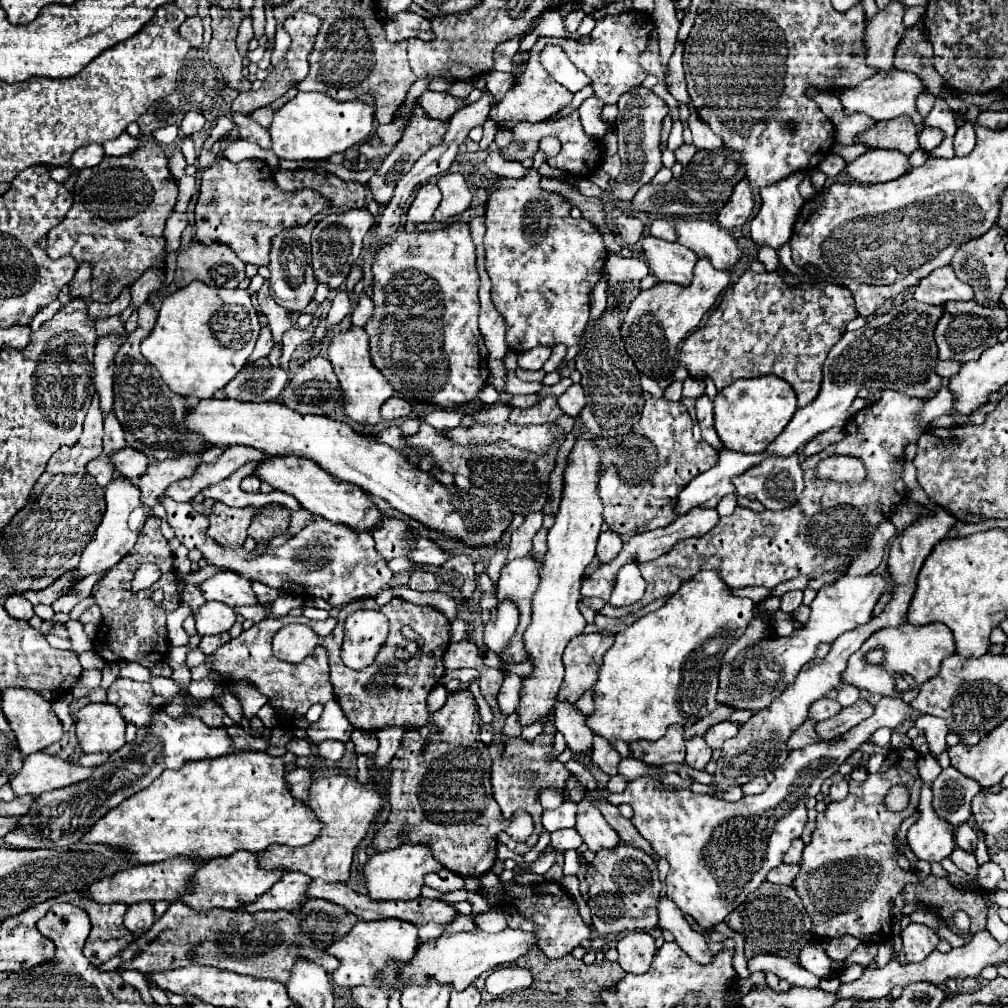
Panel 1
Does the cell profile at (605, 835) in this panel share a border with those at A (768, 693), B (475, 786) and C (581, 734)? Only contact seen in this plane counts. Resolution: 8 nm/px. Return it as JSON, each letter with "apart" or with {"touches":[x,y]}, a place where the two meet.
{"A":"apart","B":"apart","C":"apart"}

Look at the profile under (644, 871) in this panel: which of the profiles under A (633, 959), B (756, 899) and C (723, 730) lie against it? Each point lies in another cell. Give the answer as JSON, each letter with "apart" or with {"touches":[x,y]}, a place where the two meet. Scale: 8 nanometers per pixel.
{"A":{"touches":[632,931]},"B":"apart","C":"apart"}

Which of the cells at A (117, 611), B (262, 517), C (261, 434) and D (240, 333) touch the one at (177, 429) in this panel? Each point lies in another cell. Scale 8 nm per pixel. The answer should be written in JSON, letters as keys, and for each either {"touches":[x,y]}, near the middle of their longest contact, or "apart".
{"A":"apart","B":"apart","C":{"touches":[192,433]},"D":{"touches":[154,365]}}

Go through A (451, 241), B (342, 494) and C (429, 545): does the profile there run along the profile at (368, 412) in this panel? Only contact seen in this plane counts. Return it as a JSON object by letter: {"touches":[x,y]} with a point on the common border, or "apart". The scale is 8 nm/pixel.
{"A":{"touches":[375,365]},"B":"apart","C":"apart"}

